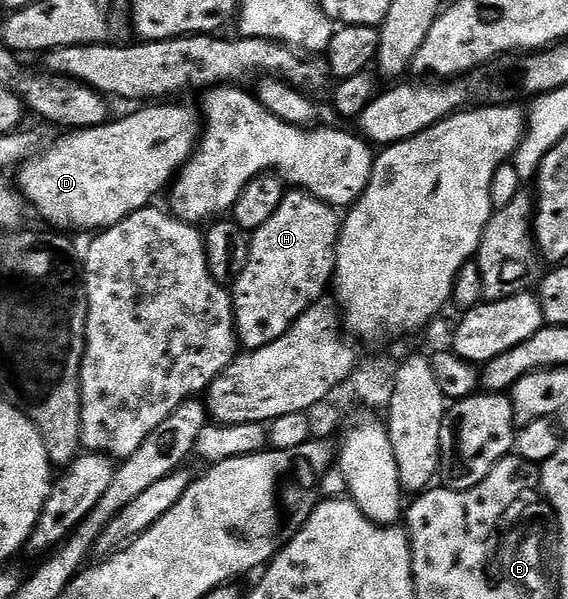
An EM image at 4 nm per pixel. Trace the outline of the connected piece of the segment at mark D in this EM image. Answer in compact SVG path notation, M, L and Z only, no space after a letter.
M146 104L141 107L143 110L134 110L123 118L115 117L102 126L71 129L62 134L63 138L55 137L17 167L17 191L32 207L33 213L51 222L54 228L71 226L74 230L101 232L132 216L132 212L147 209L153 203L150 201L171 185L182 165L194 153L200 137L200 118L195 111L193 114L186 106L160 105L164 104Z

